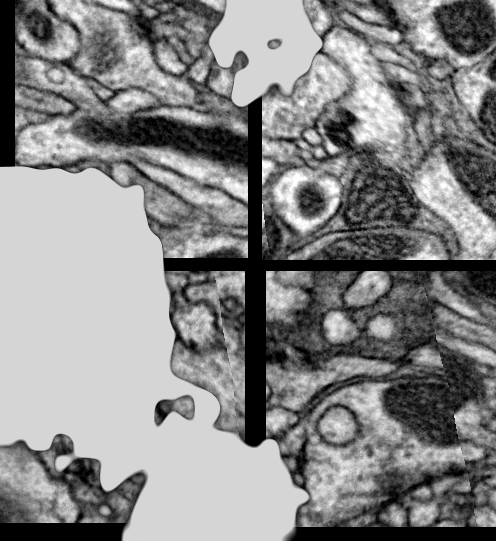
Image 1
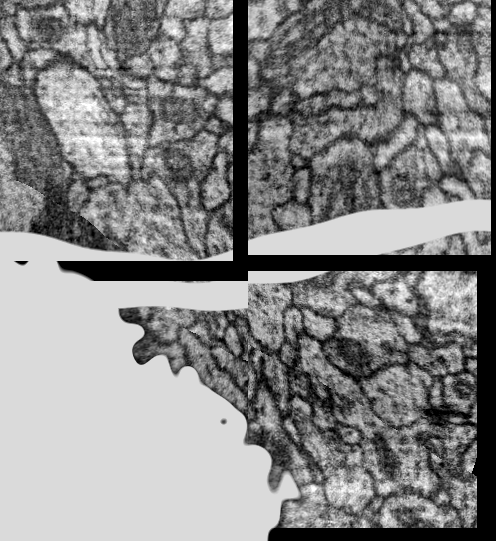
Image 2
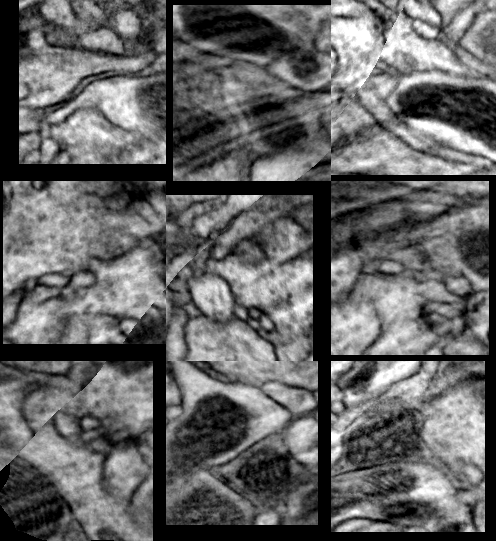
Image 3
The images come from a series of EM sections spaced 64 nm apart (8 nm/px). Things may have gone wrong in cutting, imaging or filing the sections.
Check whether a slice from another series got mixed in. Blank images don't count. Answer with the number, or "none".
2

